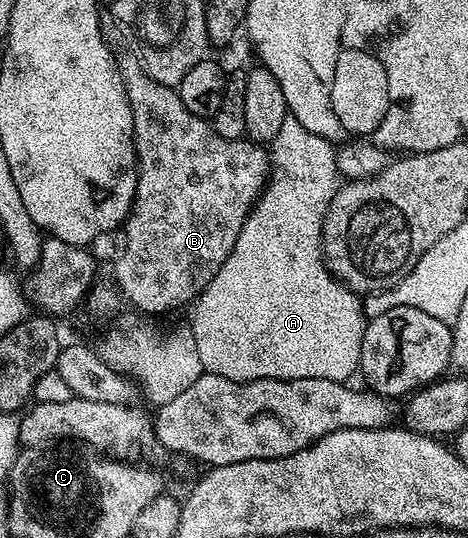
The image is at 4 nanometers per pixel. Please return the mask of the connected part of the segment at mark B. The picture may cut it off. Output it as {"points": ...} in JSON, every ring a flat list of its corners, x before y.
{"points":[[121,58,119,65,132,110,138,181,132,209,122,224,124,256,116,263,114,283,119,294,137,307,133,307,137,312,156,317,152,315,184,307,188,302,189,306,199,299,218,269,222,269,246,217,252,212,253,203,269,182,270,155,261,144,247,138,227,140,220,136,209,120,199,119,182,105,177,88,154,81,141,64,132,59]]}

